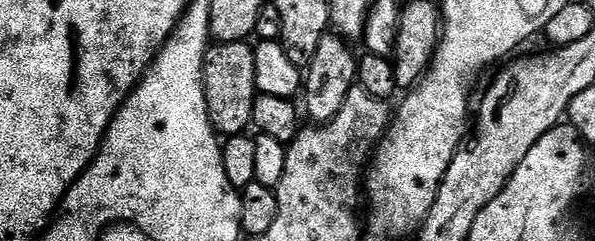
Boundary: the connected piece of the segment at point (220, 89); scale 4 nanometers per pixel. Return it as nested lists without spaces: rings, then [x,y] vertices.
[[[248,41],[219,42],[205,53],[203,84],[209,123],[221,136],[246,133],[253,126],[253,105],[257,99],[255,49]]]

